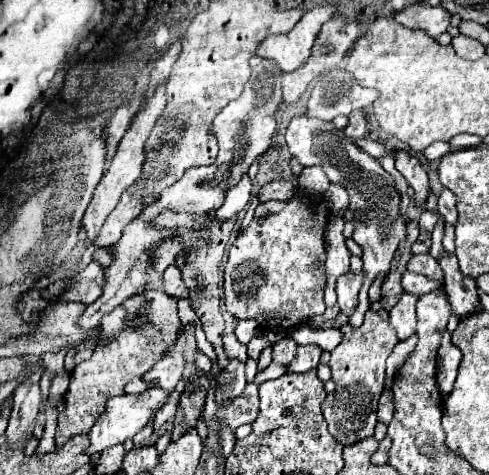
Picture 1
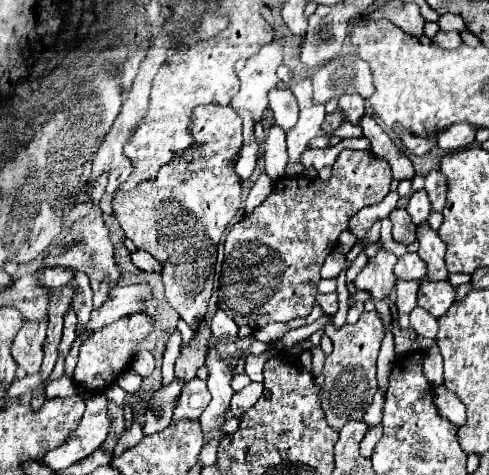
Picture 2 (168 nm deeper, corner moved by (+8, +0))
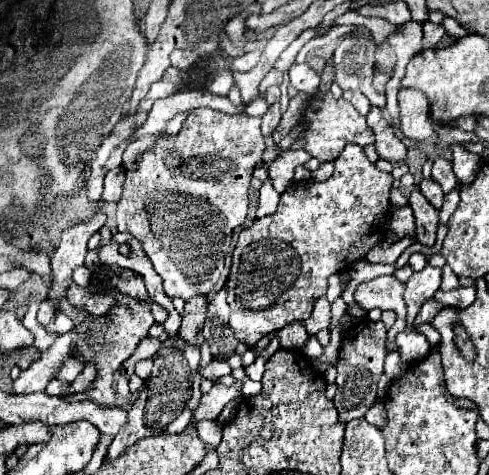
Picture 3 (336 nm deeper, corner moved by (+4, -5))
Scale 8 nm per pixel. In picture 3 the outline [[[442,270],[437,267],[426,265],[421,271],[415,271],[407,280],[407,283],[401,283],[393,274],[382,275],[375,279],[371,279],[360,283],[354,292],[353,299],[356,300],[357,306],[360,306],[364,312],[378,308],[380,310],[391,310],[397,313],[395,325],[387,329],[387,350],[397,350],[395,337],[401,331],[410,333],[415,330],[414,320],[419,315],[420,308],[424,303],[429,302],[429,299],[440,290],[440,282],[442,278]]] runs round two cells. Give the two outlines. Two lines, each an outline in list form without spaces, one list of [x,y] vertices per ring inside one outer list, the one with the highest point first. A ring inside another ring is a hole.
[[[428,264],[421,271],[415,271],[405,283],[403,297],[407,307],[407,322],[404,332],[415,330],[414,320],[420,308],[440,290],[442,270]]]
[[[393,274],[362,282],[354,292],[353,299],[364,312],[378,308],[397,313],[395,325],[387,329],[387,350],[397,350],[395,337],[406,328],[407,307],[404,292],[405,283],[398,281]]]

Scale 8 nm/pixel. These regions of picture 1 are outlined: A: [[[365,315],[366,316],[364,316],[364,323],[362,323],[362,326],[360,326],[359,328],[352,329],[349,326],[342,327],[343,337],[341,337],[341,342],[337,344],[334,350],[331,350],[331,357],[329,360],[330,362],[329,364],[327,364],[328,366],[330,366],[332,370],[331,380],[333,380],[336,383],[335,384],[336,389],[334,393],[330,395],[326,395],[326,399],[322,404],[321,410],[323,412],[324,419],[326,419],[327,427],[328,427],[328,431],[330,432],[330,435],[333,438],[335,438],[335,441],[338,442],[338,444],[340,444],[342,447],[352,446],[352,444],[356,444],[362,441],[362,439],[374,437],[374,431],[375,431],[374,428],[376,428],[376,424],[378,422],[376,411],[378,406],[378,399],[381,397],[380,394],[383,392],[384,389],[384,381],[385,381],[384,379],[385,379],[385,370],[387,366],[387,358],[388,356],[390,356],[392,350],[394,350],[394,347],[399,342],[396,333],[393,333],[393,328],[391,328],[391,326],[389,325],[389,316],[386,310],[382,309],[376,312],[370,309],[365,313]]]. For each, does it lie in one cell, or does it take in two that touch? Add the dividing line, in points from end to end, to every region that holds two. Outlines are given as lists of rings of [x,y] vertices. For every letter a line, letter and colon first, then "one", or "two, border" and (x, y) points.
A: one

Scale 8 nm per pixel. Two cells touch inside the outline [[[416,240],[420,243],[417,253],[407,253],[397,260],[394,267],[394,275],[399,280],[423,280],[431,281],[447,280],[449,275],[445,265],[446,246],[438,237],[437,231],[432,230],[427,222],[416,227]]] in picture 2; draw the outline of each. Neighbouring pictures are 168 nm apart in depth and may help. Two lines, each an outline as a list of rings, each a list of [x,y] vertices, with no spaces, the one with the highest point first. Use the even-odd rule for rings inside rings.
[[[427,222],[416,227],[416,240],[420,243],[418,256],[427,266],[427,279],[431,281],[447,280],[449,275],[445,265],[446,246]]]
[[[407,253],[397,260],[394,275],[399,280],[427,279],[427,266],[417,253]]]

